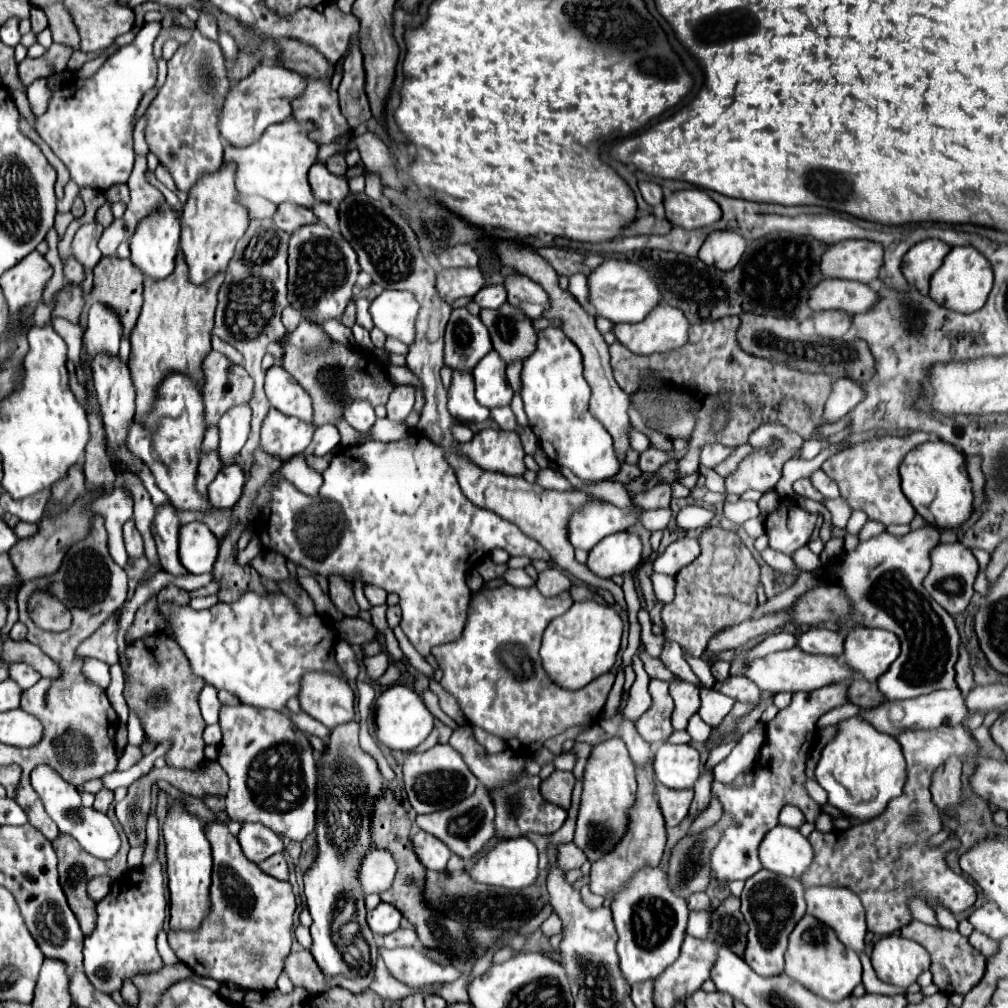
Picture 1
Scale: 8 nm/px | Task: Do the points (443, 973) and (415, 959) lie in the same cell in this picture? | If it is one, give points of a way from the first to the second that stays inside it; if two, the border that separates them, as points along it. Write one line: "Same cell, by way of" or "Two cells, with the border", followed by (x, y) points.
Same cell, by way of (429, 971)

